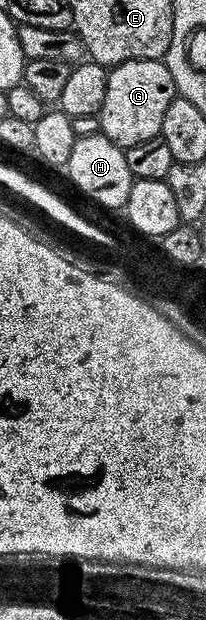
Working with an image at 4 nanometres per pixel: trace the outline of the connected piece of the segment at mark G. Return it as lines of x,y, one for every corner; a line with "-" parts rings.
134,60
117,64
107,73
105,103
99,111
99,132
121,149
129,149
159,136
161,121
177,93
173,74
163,60

